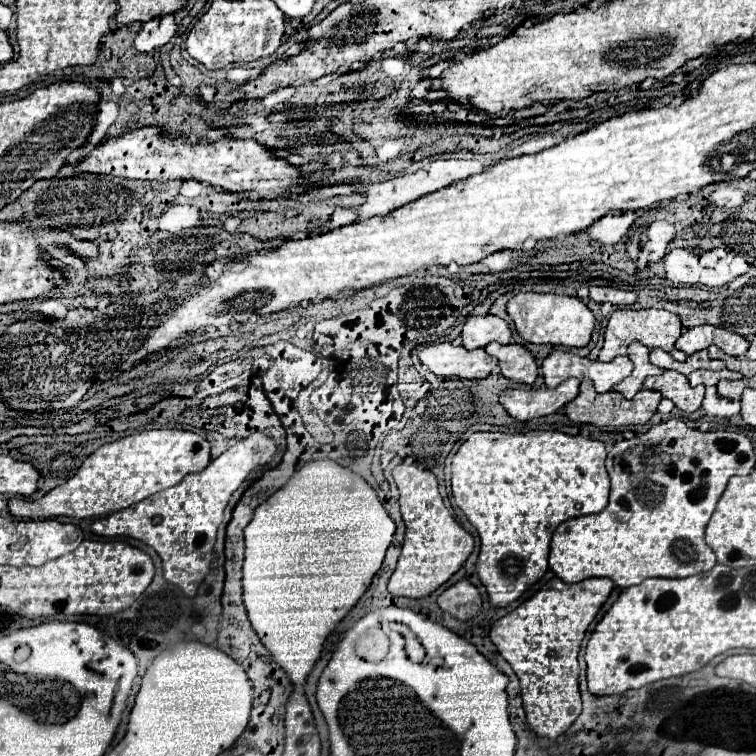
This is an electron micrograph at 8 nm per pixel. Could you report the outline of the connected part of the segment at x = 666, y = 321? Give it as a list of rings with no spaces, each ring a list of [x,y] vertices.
[[[622,308],[622,310],[616,310],[612,314],[612,318],[608,320],[608,326],[606,326],[606,334],[604,334],[604,346],[600,350],[600,360],[602,362],[610,362],[614,360],[616,356],[622,356],[626,354],[626,348],[630,342],[638,340],[642,342],[644,346],[648,348],[662,348],[666,350],[674,360],[678,362],[684,362],[686,360],[686,354],[680,352],[674,342],[678,340],[678,336],[682,334],[682,324],[680,324],[680,316],[672,314],[672,312],[666,312],[666,310],[630,310],[630,308]]]

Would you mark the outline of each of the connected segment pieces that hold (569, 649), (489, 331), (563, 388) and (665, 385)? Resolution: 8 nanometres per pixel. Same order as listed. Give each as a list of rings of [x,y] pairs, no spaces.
[[[552,578],[548,588],[542,588],[532,598],[524,600],[490,628],[490,640],[520,678],[526,722],[538,736],[558,738],[582,712],[578,650],[590,622],[610,596],[612,588],[614,582],[610,578],[588,578],[576,584]]]
[[[470,316],[462,328],[462,346],[468,350],[484,348],[490,342],[508,344],[510,342],[510,326],[498,316]]]
[[[568,378],[554,390],[550,388],[538,388],[538,390],[506,390],[500,394],[500,404],[506,408],[506,412],[518,420],[526,422],[538,416],[554,414],[558,408],[568,404],[578,394],[580,380]]]
[[[666,370],[660,376],[648,376],[644,380],[644,388],[658,390],[664,398],[672,400],[682,412],[698,410],[704,398],[704,386],[692,388],[688,384],[688,378],[674,370]]]

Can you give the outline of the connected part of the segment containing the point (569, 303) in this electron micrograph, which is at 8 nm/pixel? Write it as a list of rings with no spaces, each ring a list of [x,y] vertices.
[[[522,292],[516,294],[508,306],[508,316],[512,318],[518,334],[526,342],[534,344],[552,344],[566,348],[582,348],[590,342],[594,332],[594,316],[590,308],[576,296],[558,296],[558,294],[534,294]]]

